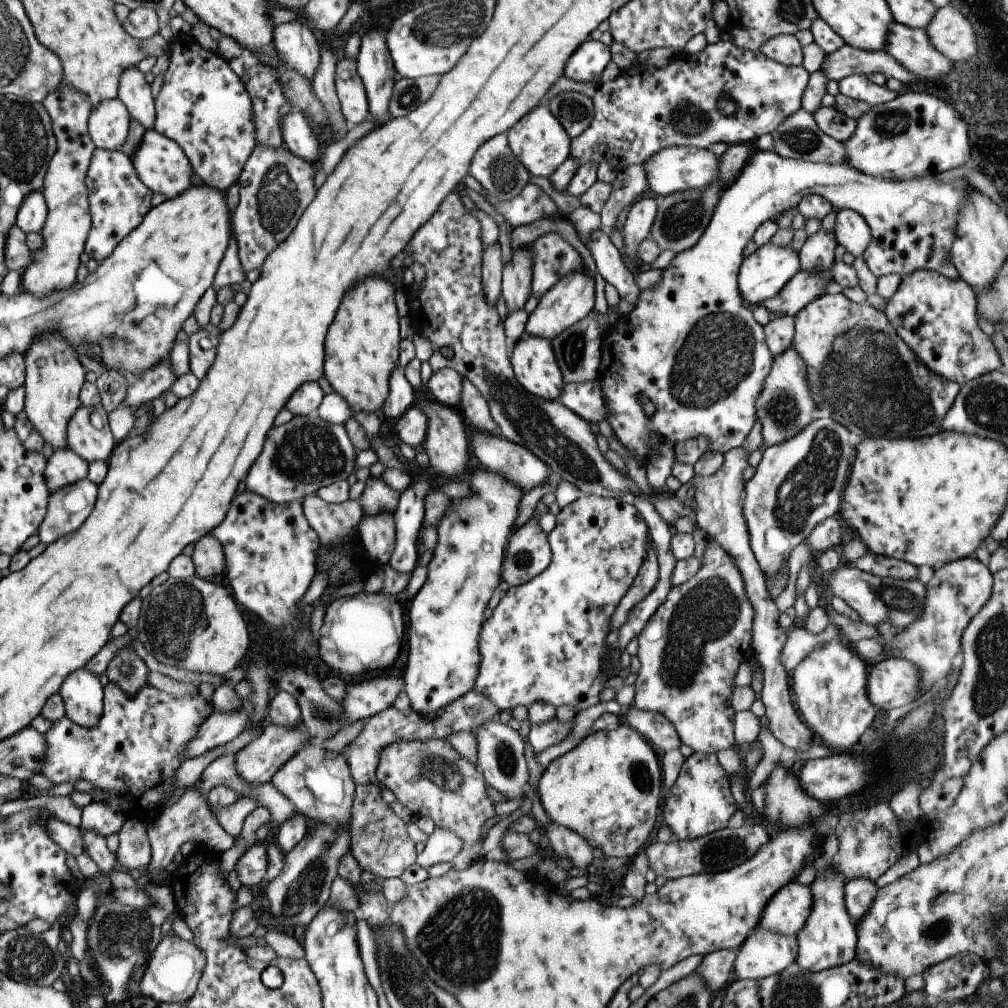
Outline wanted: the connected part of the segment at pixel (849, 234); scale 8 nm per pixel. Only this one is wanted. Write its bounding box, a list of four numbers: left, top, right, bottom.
[833,209,870,261]

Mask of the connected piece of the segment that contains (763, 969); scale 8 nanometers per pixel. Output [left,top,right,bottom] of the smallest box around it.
[732,929,797,981]

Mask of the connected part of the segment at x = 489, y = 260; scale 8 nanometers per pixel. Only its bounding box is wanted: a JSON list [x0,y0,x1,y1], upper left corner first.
[480,241,502,307]

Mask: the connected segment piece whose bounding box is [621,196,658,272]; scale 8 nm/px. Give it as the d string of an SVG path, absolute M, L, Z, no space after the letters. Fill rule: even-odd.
M639 198L635 202L632 202L629 208L626 220L621 230L622 240L624 241L625 256L621 257L622 263L629 270L635 272L631 259L633 258L637 245L641 240L648 237L650 228L652 227L656 212L657 201L654 198Z

